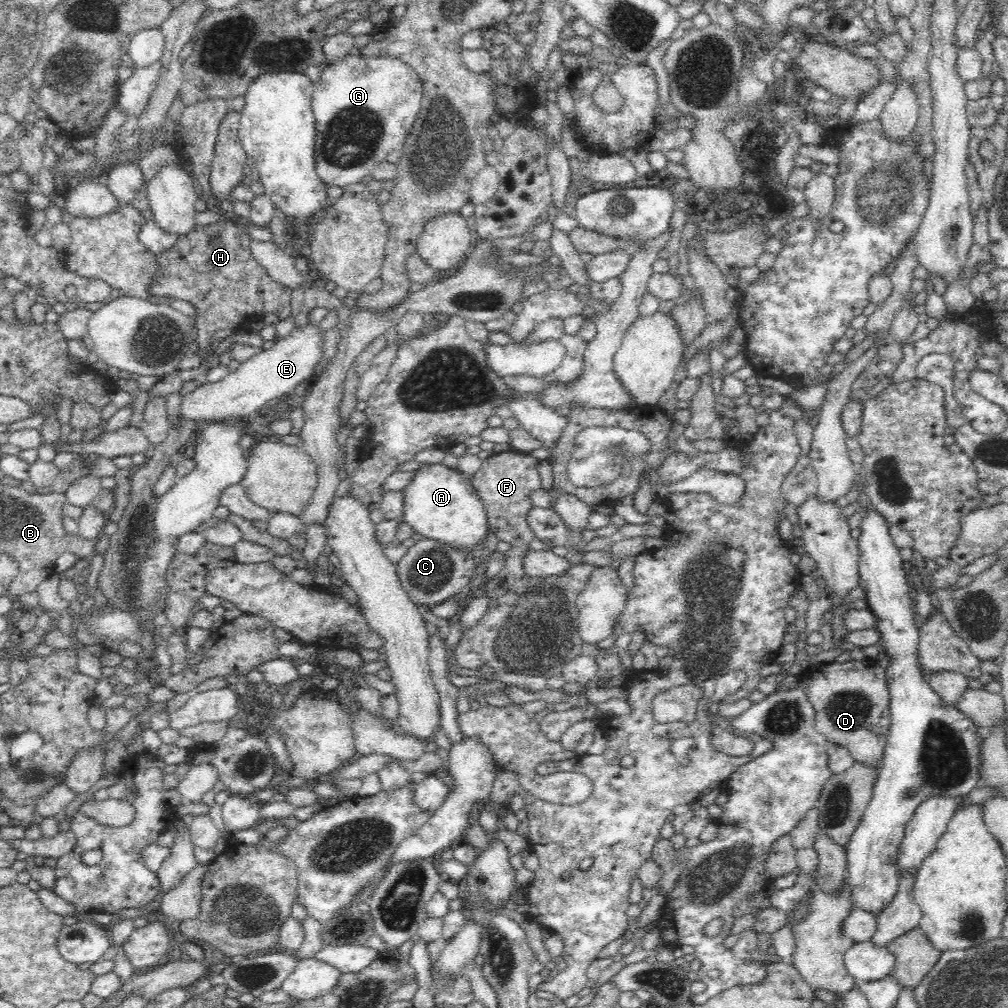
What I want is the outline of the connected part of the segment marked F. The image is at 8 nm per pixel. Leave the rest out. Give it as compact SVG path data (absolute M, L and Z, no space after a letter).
M510 450L506 454L498 454L485 460L479 472L470 478L476 494L485 506L491 532L498 540L512 544L500 572L489 578L477 591L479 595L488 597L488 600L496 600L508 594L509 590L514 588L514 584L525 575L522 556L528 552L528 543L534 538L534 533L526 522L526 514L532 508L528 496L534 490L541 488L536 461L537 459L532 458L528 453L522 454L519 451Z

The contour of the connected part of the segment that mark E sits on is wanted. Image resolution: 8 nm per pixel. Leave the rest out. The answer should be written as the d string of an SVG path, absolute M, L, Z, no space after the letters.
M308 324L304 330L294 330L288 338L275 343L269 350L263 350L247 362L240 365L238 370L230 372L220 382L204 384L196 388L190 394L184 395L179 406L180 418L192 421L202 427L210 421L225 421L232 419L246 420L264 410L264 404L268 404L273 398L283 398L284 395L293 394L311 384L314 380L315 366L320 362L322 355L323 336L314 324Z

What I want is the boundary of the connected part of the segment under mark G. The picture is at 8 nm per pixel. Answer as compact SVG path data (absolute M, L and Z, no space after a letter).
M361 54L354 56L346 55L328 65L323 70L320 80L313 85L314 88L311 101L312 111L314 111L314 117L316 117L316 170L318 176L330 187L340 186L340 188L344 189L351 184L366 182L370 178L370 174L374 170L374 167L386 161L391 152L402 152L405 140L413 129L414 123L417 122L417 118L420 116L420 110L422 110L423 88L418 75L414 73L414 69L394 57L363 57Z

